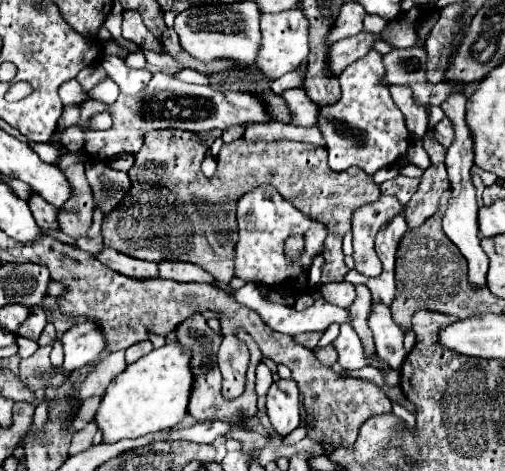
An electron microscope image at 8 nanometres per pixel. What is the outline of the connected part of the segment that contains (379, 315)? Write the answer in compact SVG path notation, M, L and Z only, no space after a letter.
M371 305L369 311L369 329L373 331L373 339L375 339L375 347L377 347L377 355L385 361L389 361L389 365L393 369L401 369L407 351L403 347L403 329L399 325L393 323L391 319L391 311L385 305Z

